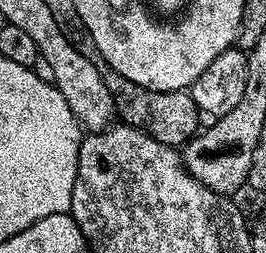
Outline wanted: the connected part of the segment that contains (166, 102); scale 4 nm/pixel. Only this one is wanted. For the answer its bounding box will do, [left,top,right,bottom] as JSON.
[97,63,199,146]

